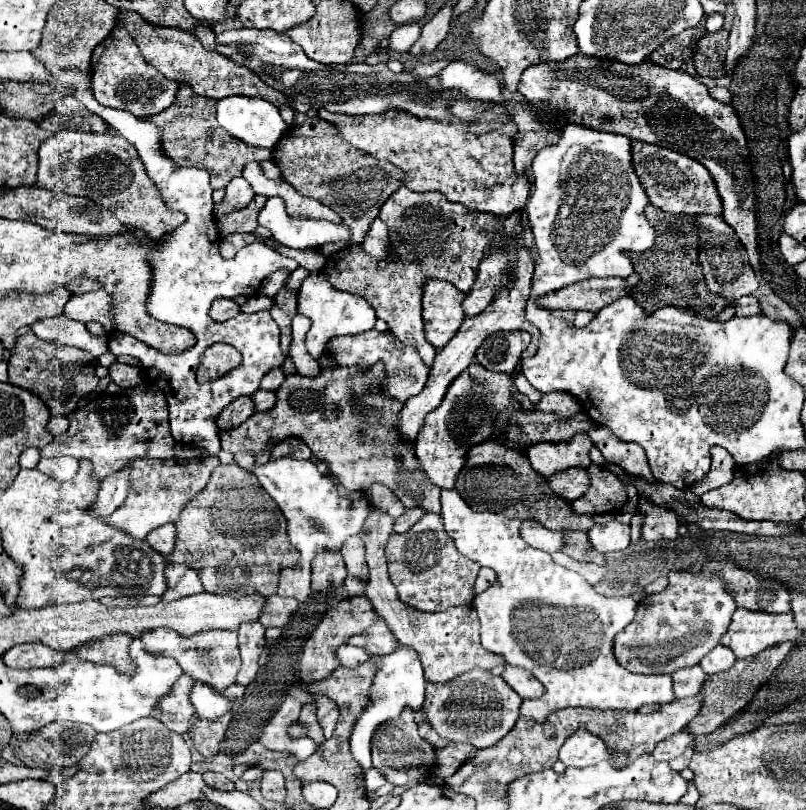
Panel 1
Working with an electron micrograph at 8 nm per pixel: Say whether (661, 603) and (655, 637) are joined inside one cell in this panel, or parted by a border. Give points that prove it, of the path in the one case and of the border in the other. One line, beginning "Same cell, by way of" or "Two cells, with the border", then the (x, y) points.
Same cell, by way of (652, 621)

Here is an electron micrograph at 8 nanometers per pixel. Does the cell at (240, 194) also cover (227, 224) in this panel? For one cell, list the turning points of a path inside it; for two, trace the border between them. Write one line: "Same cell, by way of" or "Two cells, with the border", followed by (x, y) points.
Two cells, with the border (221, 214), (229, 214), (234, 210), (240, 210), (240, 208), (245, 208), (247, 205), (251, 204), (251, 201), (254, 199), (254, 196), (256, 194)

